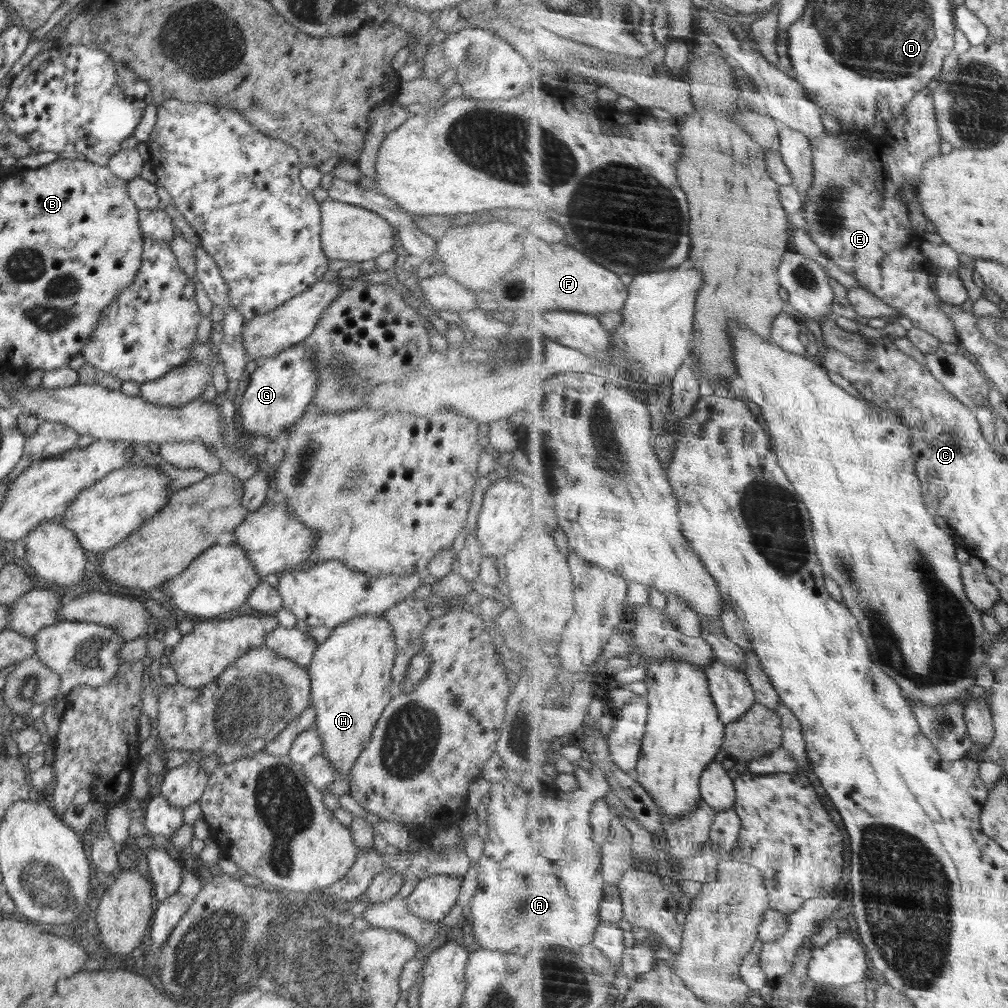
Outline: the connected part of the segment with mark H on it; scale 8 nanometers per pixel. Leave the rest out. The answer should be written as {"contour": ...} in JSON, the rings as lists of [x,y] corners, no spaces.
{"contour":[[[359,616],[342,622],[330,630],[328,638],[317,645],[308,674],[311,681],[311,703],[316,711],[314,727],[322,739],[324,752],[329,763],[337,770],[338,780],[349,777],[356,759],[367,746],[376,721],[386,705],[392,700],[391,670],[396,658],[395,636],[390,624],[382,616]]]}

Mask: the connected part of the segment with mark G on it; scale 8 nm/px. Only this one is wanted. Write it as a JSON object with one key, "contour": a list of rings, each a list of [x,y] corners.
{"contour":[[[298,345],[284,348],[280,354],[251,365],[241,386],[244,398],[242,406],[238,407],[240,428],[256,438],[273,440],[292,427],[312,405],[316,389],[317,372],[308,352]]]}

